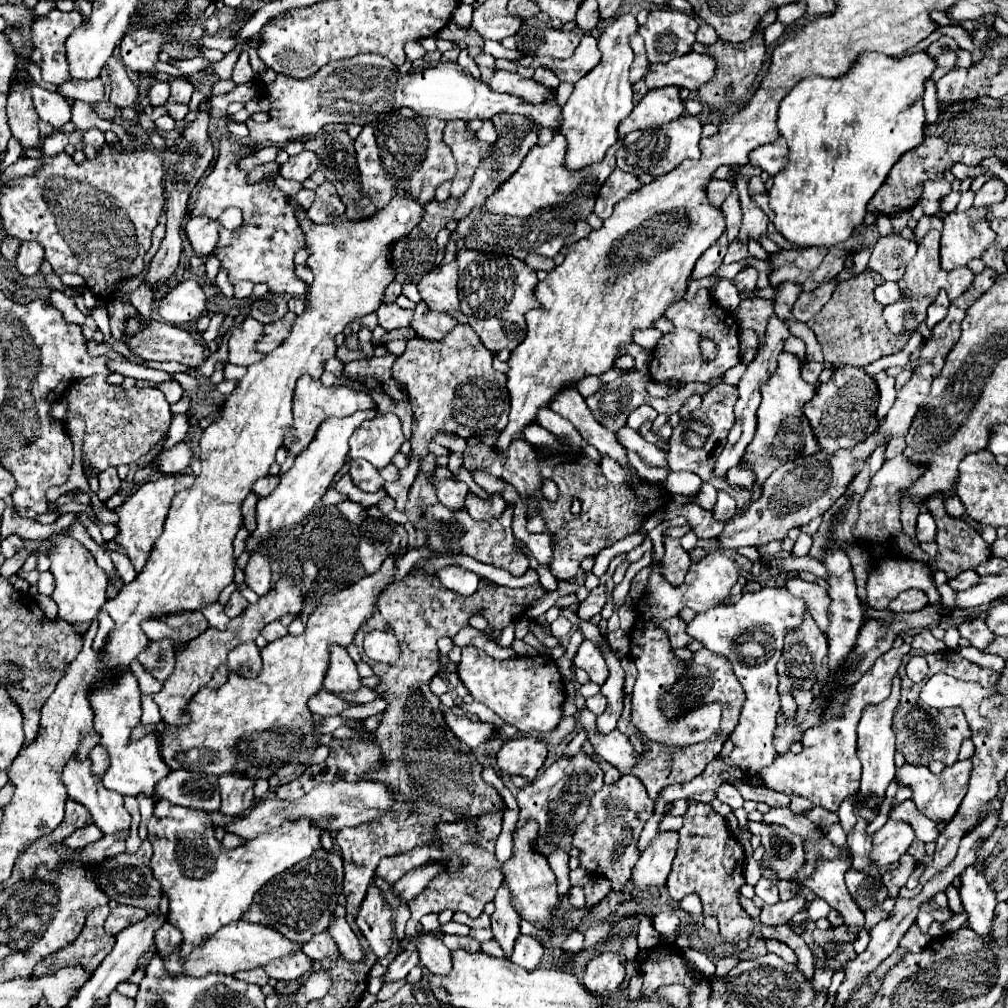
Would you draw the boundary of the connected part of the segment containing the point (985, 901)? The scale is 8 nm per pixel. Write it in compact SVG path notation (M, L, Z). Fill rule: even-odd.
M967 867L961 873L961 887L959 887L959 897L965 907L965 913L969 915L971 927L983 935L983 939L989 939L987 929L991 929L991 919L993 919L993 909L997 905L995 901L995 891L989 889L985 877L975 871L975 867Z

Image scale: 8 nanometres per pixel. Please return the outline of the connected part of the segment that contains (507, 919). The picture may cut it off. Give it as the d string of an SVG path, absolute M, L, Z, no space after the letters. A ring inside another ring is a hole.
M505 885L499 887L495 899L495 913L491 915L491 931L493 931L493 939L501 945L505 957L511 957L513 951L513 943L519 937L519 913L515 911L515 907L511 907L511 893L507 891Z

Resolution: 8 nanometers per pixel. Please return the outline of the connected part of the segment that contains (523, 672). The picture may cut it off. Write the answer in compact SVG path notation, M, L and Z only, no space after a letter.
M465 645L461 649L457 675L475 701L485 703L505 723L515 725L521 733L549 733L563 717L561 705L565 701L565 687L551 655L511 657L497 661L475 645Z

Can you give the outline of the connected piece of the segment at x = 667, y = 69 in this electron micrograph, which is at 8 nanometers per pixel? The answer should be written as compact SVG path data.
M687 53L667 63L653 65L645 75L645 83L649 89L659 89L665 85L699 89L699 85L707 83L713 73L715 61L709 55Z

